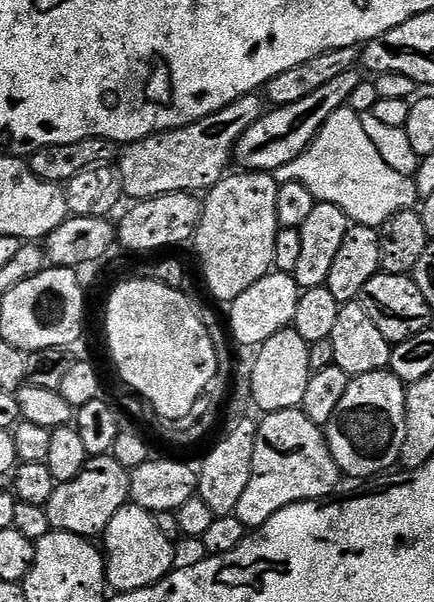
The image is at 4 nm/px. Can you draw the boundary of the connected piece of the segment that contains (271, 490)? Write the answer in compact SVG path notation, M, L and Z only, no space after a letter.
M302 409L263 414L253 448L253 472L235 509L235 518L249 528L264 526L281 508L332 497L341 471L333 460L324 427L313 424Z

